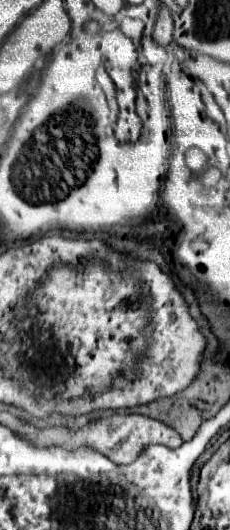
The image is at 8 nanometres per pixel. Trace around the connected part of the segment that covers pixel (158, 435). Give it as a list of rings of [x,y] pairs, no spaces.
[[[151,417],[151,445],[165,445],[165,447],[175,449],[181,443],[183,443],[183,439],[173,427]]]

